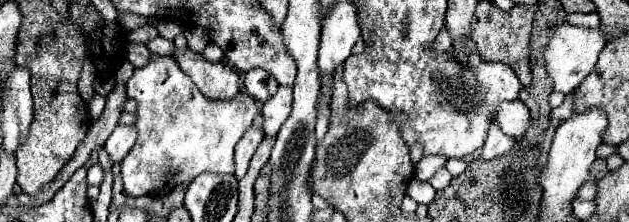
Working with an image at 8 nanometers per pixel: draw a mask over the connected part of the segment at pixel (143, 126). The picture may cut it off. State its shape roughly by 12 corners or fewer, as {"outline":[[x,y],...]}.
{"outline":[[171,55],[127,81],[129,197],[235,173],[259,107],[207,99]]}

